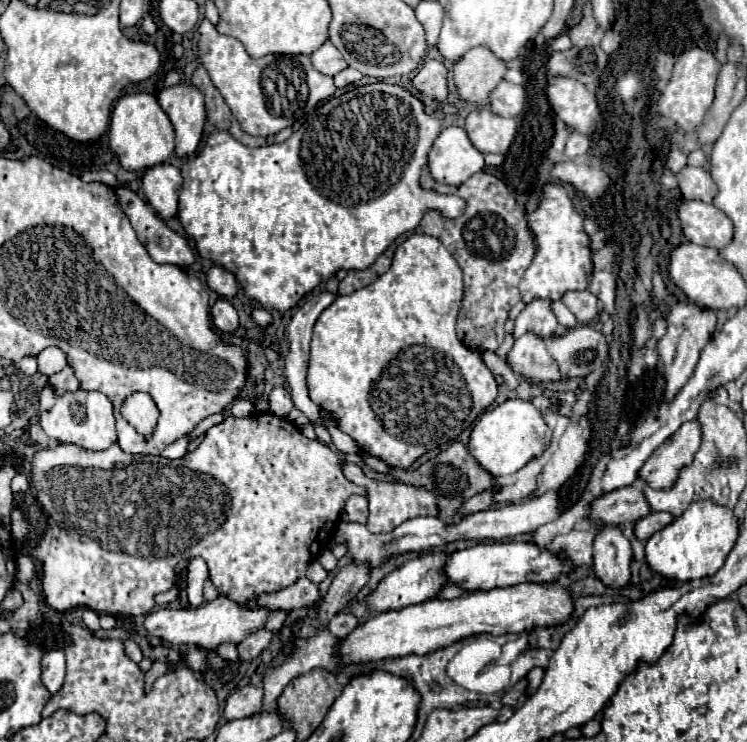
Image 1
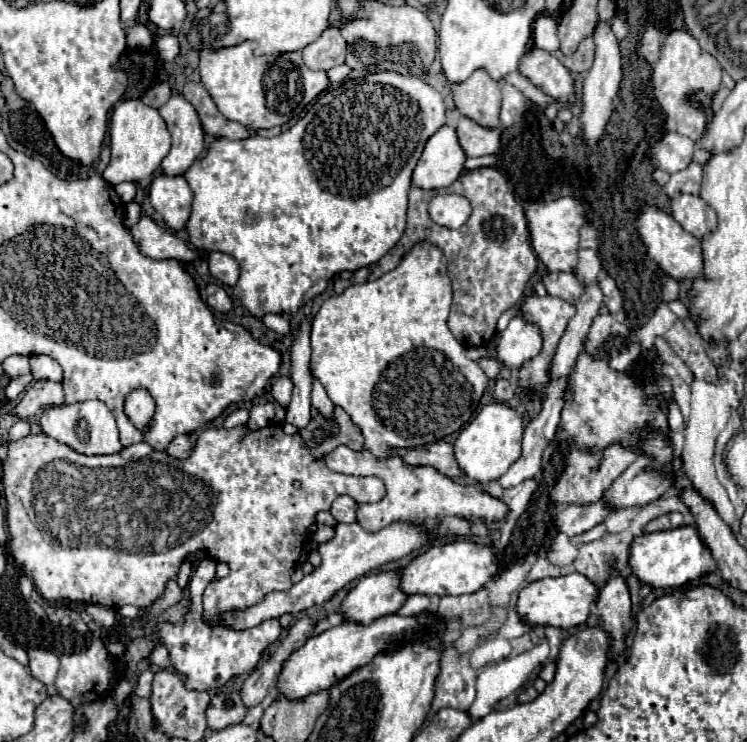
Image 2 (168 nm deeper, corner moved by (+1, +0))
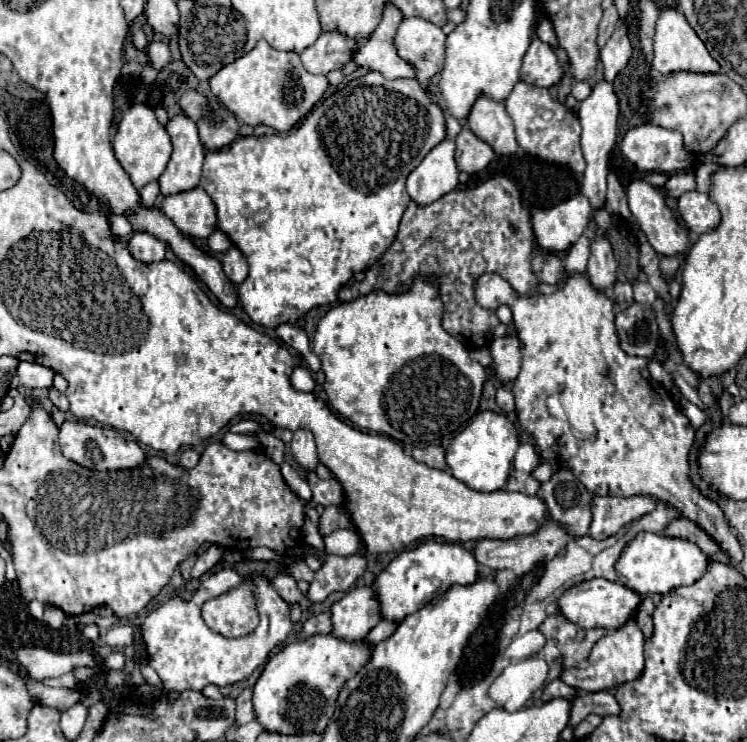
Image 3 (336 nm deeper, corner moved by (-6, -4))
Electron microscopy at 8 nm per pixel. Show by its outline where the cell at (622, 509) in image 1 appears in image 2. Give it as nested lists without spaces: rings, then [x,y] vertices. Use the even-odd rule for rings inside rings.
[[[598,500],[596,504],[586,504],[586,506],[570,504],[566,508],[558,508],[552,512],[552,520],[558,532],[564,532],[566,536],[576,536],[600,524],[608,514],[610,510],[606,508],[604,500]]]

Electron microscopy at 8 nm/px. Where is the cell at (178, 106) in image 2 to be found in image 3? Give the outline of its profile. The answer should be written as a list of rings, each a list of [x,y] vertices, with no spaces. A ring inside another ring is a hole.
[[[183,112],[169,118],[167,122],[167,132],[171,136],[171,142],[173,142],[173,154],[171,154],[171,160],[165,168],[165,172],[159,176],[159,188],[161,188],[161,194],[163,196],[169,196],[169,194],[177,194],[177,192],[185,192],[185,190],[191,190],[199,184],[201,180],[201,166],[203,166],[203,160],[205,160],[205,146],[199,138],[199,132],[197,132],[197,124],[185,116]]]

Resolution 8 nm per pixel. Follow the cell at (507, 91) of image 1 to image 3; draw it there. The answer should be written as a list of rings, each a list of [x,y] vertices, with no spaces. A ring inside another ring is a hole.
[[[517,82],[505,100],[505,108],[509,116],[513,118],[517,142],[525,152],[539,156],[543,160],[549,160],[549,162],[567,164],[575,174],[579,176],[583,174],[585,160],[583,160],[581,146],[579,146],[579,138],[581,138],[579,120],[571,112],[571,124],[569,124],[569,110],[563,108],[559,102],[551,100],[547,88],[535,88],[531,84]]]

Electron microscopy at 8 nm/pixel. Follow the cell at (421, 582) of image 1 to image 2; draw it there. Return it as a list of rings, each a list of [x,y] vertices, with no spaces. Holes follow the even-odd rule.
[[[398,572],[368,574],[358,580],[358,584],[346,594],[340,604],[340,612],[346,620],[358,624],[370,624],[380,616],[394,614],[406,600],[400,590]]]

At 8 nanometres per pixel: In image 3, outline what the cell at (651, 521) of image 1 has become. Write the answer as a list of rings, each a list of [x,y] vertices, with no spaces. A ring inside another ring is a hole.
[[[683,516],[671,520],[667,524],[667,528],[665,528],[665,534],[695,542],[703,550],[703,554],[707,554],[715,562],[723,562],[723,564],[729,564],[731,562],[731,560],[727,560],[727,556],[723,556],[723,552],[719,552],[719,546],[701,528],[695,528],[695,524],[691,524],[691,520],[687,520]]]

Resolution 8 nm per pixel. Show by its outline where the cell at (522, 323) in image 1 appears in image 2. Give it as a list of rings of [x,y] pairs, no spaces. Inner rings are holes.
[[[512,318],[508,328],[500,334],[500,342],[496,346],[496,356],[506,368],[520,368],[524,360],[536,356],[542,348],[540,330],[524,322],[522,318]]]

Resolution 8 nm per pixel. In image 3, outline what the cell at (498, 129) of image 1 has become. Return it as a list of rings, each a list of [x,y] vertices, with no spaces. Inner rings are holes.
[[[463,126],[455,142],[457,142],[455,158],[457,158],[459,170],[463,172],[471,172],[471,174],[479,172],[487,168],[487,164],[495,158],[493,148],[487,142],[483,142],[479,136],[475,136],[467,126]]]

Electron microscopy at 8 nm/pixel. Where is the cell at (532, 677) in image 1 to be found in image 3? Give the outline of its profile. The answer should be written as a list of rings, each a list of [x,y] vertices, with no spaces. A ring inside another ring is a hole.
[[[631,618],[627,620],[621,628],[613,630],[611,634],[605,634],[595,648],[591,650],[589,656],[589,666],[585,670],[579,668],[565,668],[561,672],[561,680],[577,690],[585,690],[585,692],[599,692],[599,690],[609,690],[609,688],[617,688],[623,682],[635,680],[639,676],[639,672],[643,670],[643,632],[639,630],[637,622]]]

